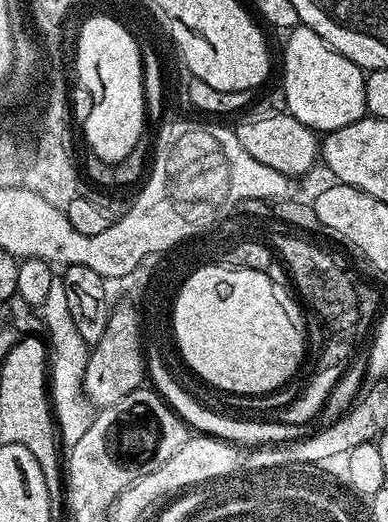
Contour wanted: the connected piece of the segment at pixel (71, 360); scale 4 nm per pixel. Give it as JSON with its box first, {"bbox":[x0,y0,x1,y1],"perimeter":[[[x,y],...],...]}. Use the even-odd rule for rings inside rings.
{"bbox":[40,277,91,444],"perimeter":[[[55,277],[48,291],[47,299],[40,308],[44,330],[48,337],[48,390],[52,395],[52,413],[63,443],[72,444],[88,432],[91,419],[91,402],[83,393],[82,379],[85,376],[88,347],[76,330],[71,312],[68,311],[67,298],[61,289],[61,279]]]}

